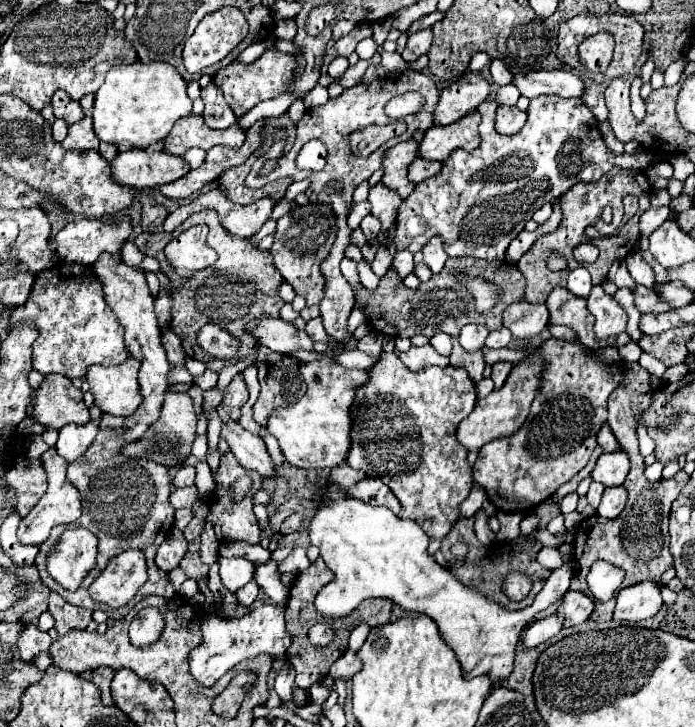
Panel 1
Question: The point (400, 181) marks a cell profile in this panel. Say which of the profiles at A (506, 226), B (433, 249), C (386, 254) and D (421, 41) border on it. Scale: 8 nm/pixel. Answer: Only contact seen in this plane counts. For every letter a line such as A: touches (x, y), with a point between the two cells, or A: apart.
A: touches (411, 193)
B: apart
C: apart
D: apart

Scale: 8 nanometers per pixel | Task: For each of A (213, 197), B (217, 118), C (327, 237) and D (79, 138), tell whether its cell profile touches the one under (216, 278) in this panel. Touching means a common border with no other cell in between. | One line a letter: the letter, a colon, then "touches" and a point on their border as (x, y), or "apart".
A: touches (218, 219)
B: apart
C: touches (275, 266)
D: apart

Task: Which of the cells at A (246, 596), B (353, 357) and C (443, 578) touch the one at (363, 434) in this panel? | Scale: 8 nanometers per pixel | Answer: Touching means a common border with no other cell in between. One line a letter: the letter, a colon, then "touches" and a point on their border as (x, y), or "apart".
A: apart
B: touches (374, 364)
C: touches (418, 525)

